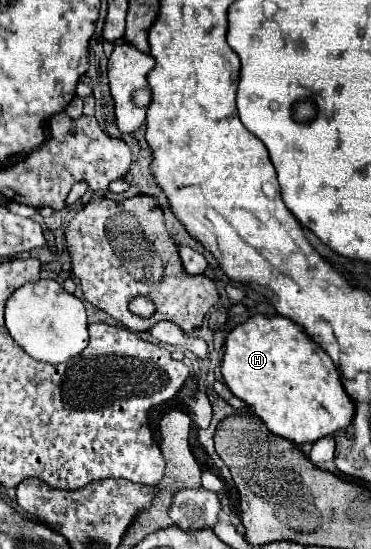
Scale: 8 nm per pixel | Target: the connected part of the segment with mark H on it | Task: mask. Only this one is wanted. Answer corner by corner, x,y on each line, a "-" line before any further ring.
254,315
236,325
224,339
220,369
228,389
248,403
272,433
296,445
334,435
334,431
346,429
354,417
352,399
344,391
332,359
300,325
282,315

